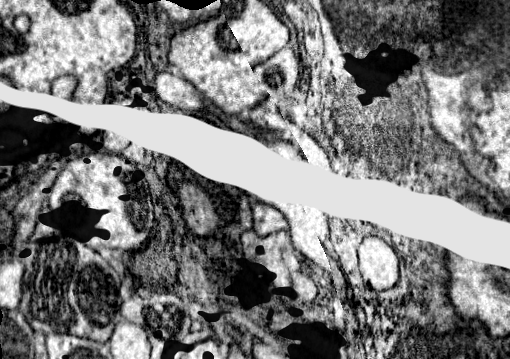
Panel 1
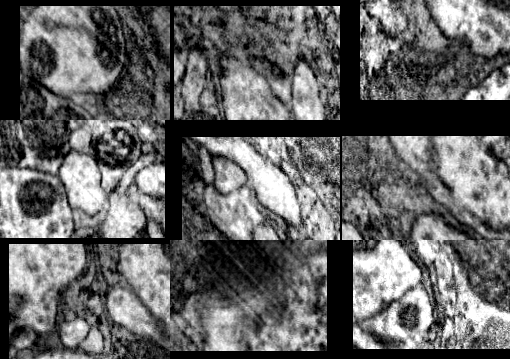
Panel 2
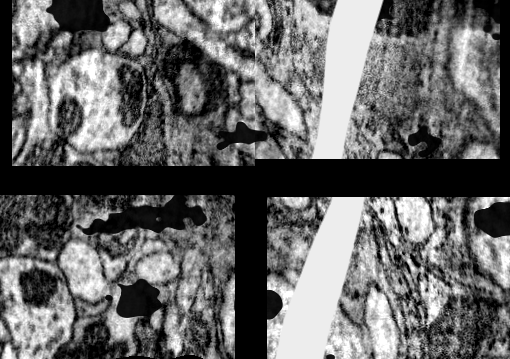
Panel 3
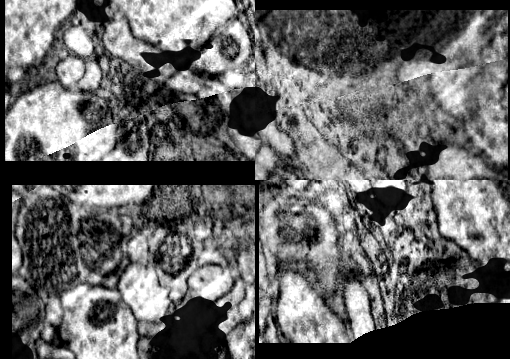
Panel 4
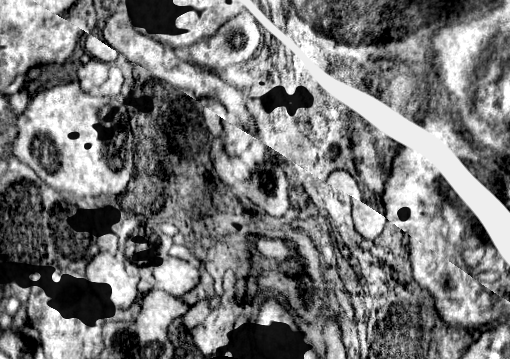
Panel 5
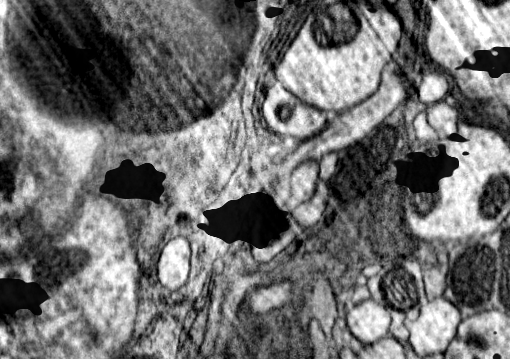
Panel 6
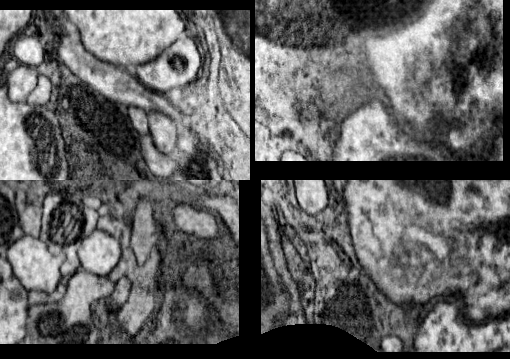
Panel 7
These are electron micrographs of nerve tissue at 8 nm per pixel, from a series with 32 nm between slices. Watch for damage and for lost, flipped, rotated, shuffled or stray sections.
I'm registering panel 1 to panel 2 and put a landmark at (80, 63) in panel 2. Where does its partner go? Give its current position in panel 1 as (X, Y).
(111, 220)

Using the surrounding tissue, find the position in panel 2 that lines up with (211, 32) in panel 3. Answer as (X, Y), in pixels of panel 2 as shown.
(169, 330)

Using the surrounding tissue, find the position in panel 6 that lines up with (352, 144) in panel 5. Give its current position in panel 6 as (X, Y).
(166, 214)

